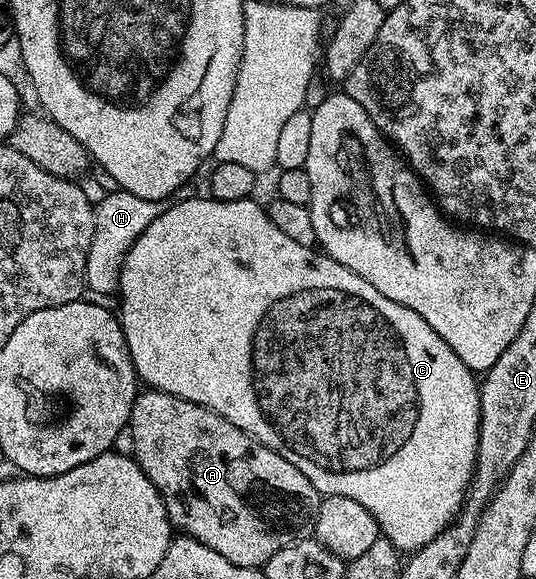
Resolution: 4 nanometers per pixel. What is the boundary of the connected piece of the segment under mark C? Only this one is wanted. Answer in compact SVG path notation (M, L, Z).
M213 198L180 200L171 203L166 212L160 214L136 238L135 244L123 259L116 291L118 296L122 295L120 319L128 346L128 354L134 363L134 372L147 389L167 392L176 398L184 398L188 402L203 404L206 408L211 408L216 414L223 416L228 422L232 422L232 426L247 432L254 440L268 446L273 452L279 452L285 460L292 462L292 466L296 466L296 470L300 470L300 474L304 474L304 478L308 478L312 482L312 486L323 497L343 496L344 498L352 498L352 502L360 502L360 506L364 506L364 510L368 510L372 514L372 518L376 518L379 533L385 539L394 543L395 548L403 553L412 553L417 548L422 548L428 542L432 542L432 538L436 538L436 534L444 531L454 521L454 517L462 511L462 505L466 503L466 488L470 485L470 479L474 473L474 459L476 458L478 431L480 430L480 394L478 393L480 384L476 379L476 374L471 368L464 366L464 362L460 362L456 350L452 350L452 346L448 346L448 342L444 342L444 338L440 338L440 334L436 334L436 330L432 330L432 326L428 326L428 322L424 322L424 318L420 318L420 314L416 314L416 310L408 310L408 306L400 306L400 302L392 302L392 298L384 298L384 294L380 294L380 290L376 290L376 286L364 282L364 278L360 278L360 274L352 274L352 270L348 270L348 266L340 266L340 262L336 262L331 256L308 246L300 246L300 242L288 238L288 234L284 234L284 230L280 230L280 226L276 226L276 222L272 222L272 218L268 218L265 207L261 203L258 205L256 201L257 199L254 198L237 200L236 202L224 202Z

